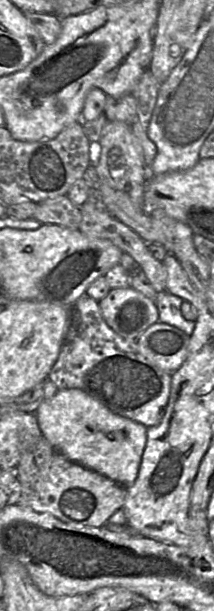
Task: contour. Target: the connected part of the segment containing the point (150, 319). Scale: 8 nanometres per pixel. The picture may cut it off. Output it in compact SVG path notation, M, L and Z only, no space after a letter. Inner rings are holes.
M132 288L111 289L107 296L99 301L99 307L108 326L126 339L137 339L150 326L159 322L155 301Z

